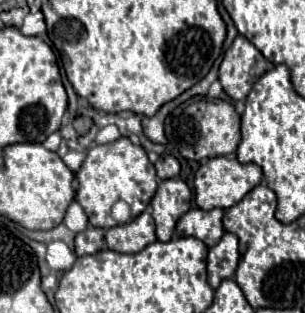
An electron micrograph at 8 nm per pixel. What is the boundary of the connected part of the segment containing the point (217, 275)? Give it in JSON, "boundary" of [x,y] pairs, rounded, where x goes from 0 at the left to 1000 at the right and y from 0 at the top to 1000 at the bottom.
{"boundary":[[[734,744],[728,764],[689,789],[682,802],[682,904],[695,923],[715,923],[715,911],[761,885],[780,853],[780,757],[767,744]]]}

